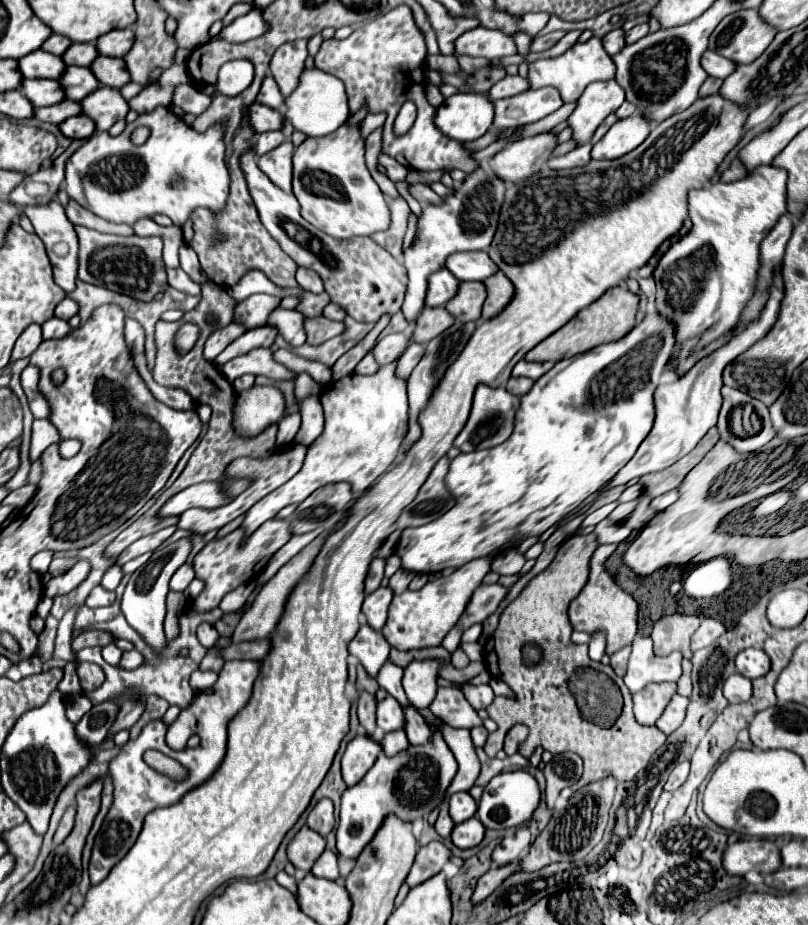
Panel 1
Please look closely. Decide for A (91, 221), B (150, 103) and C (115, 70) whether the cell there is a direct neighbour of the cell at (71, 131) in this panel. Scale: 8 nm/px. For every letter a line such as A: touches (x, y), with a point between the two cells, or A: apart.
A: apart
B: apart
C: apart

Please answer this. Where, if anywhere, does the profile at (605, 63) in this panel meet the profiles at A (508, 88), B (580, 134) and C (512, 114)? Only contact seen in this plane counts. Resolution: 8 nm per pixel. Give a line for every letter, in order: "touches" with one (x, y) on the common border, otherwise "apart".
A: touches (528, 82)
B: touches (593, 82)
C: touches (554, 88)

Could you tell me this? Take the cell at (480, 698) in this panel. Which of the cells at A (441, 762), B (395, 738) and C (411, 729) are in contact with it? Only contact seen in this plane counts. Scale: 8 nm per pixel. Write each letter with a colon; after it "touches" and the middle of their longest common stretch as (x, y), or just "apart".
A: apart
B: apart
C: apart

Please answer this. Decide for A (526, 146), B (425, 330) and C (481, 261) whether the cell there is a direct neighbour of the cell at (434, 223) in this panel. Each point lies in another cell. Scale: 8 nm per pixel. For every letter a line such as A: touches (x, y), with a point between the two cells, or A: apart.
A: touches (498, 178)
B: touches (418, 317)
C: touches (463, 252)

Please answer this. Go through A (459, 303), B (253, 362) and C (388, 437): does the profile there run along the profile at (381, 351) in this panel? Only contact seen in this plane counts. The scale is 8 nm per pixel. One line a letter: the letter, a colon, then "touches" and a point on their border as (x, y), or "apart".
A: apart
B: apart
C: touches (389, 362)

